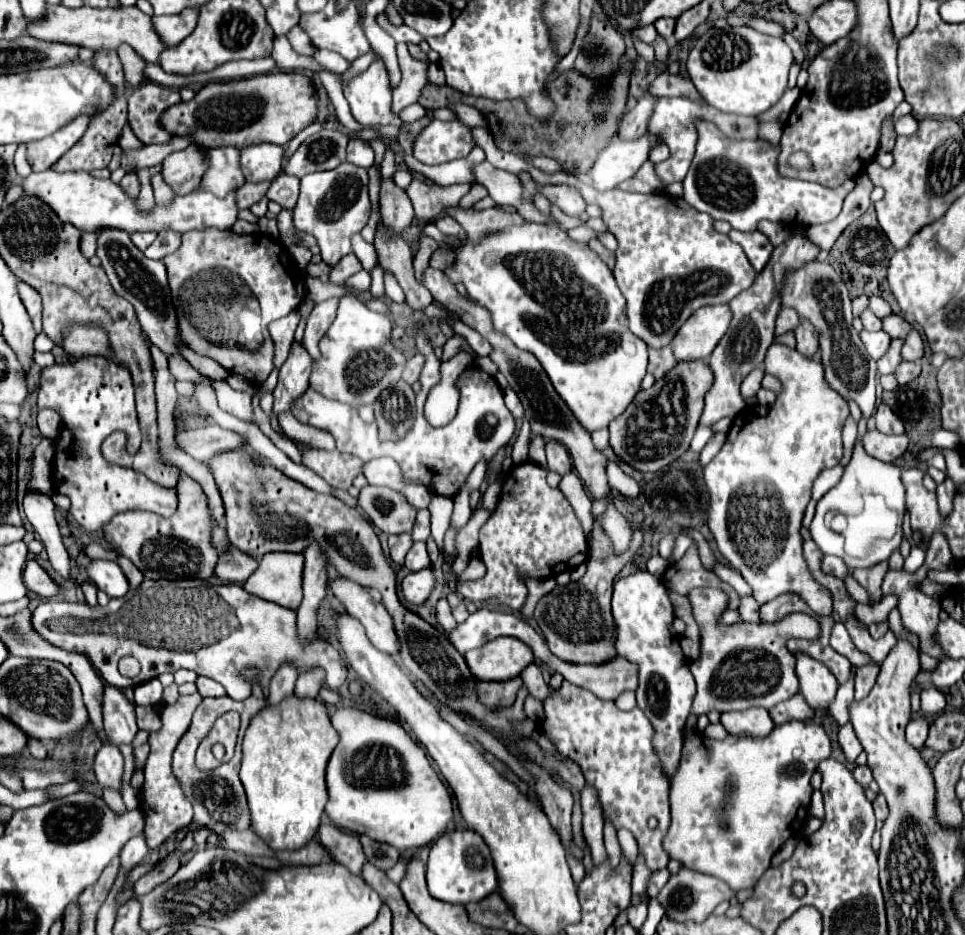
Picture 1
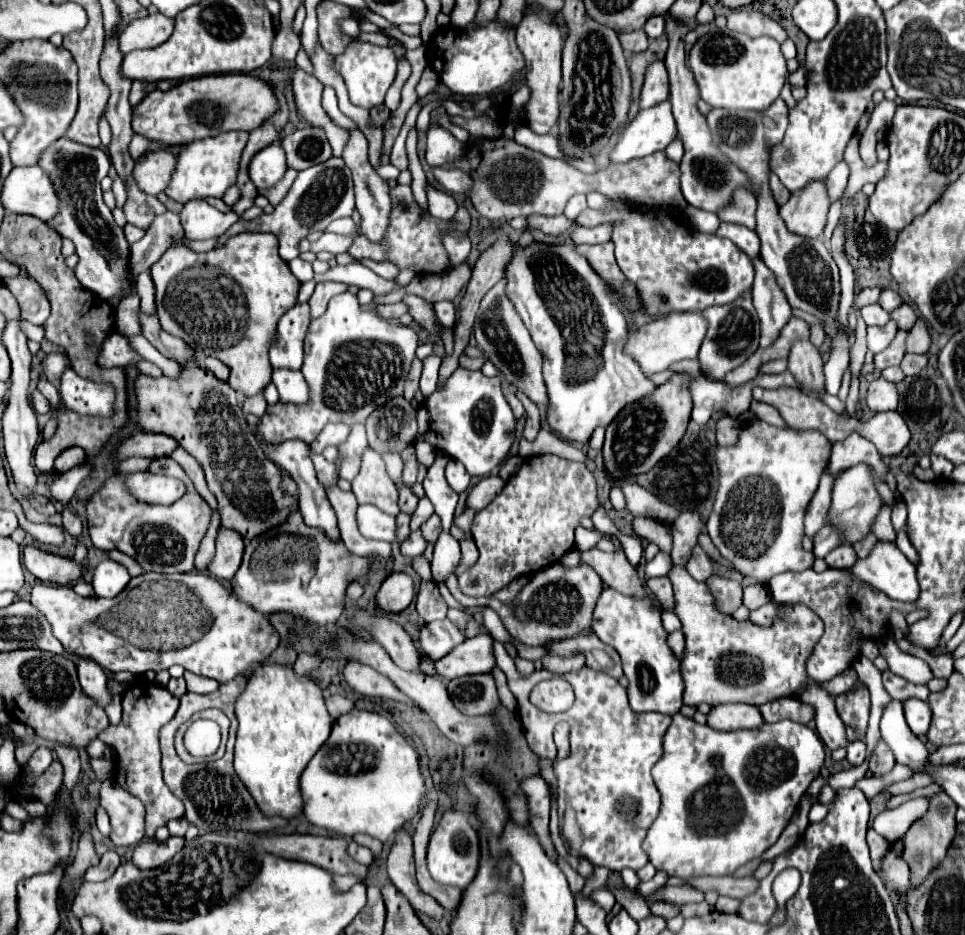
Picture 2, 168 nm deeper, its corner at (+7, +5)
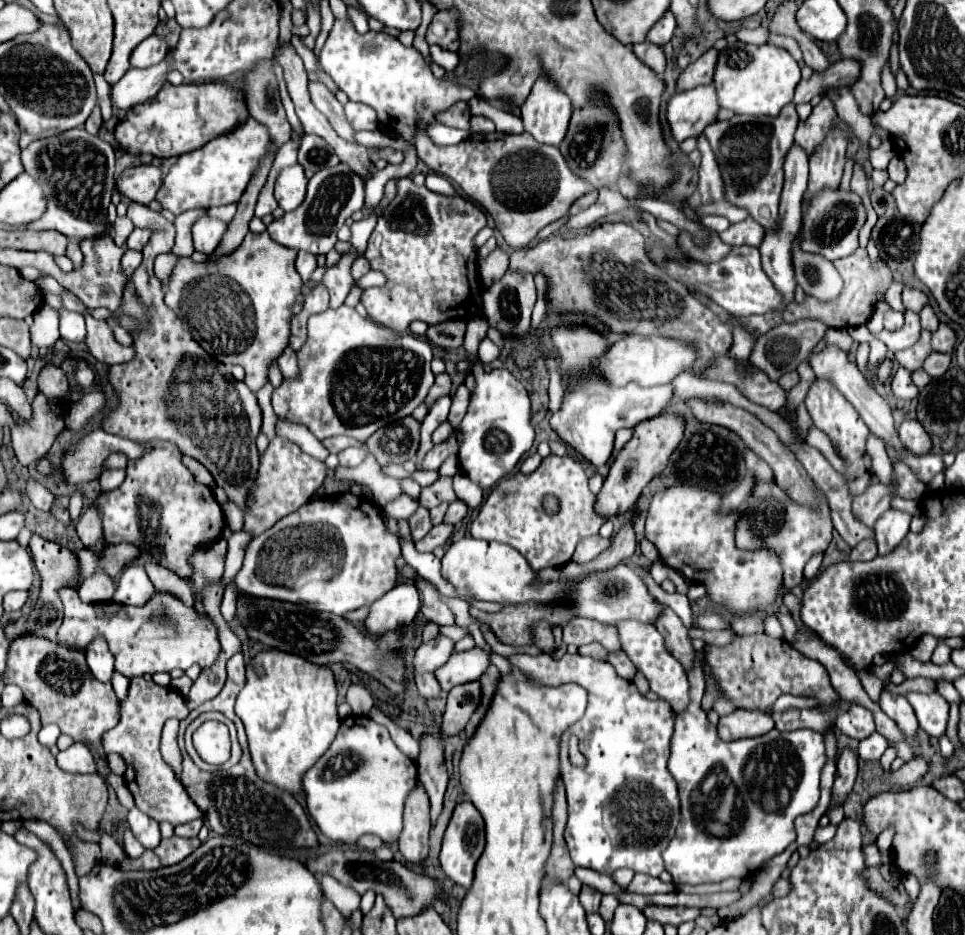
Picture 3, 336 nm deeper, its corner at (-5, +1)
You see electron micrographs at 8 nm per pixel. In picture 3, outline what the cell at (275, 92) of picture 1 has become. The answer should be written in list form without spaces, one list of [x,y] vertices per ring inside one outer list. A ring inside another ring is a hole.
[[[166,82],[160,88],[160,94],[156,94],[156,98],[128,110],[126,118],[116,124],[114,138],[116,138],[118,146],[128,154],[134,154],[134,156],[152,154],[158,158],[172,158],[172,156],[182,156],[186,152],[192,152],[192,150],[204,146],[208,140],[222,136],[228,130],[234,130],[246,118],[248,118],[248,108],[246,108],[246,102],[244,102],[244,96],[240,90],[232,90],[224,84],[214,84],[214,82],[180,84],[180,86],[172,86],[170,82]]]

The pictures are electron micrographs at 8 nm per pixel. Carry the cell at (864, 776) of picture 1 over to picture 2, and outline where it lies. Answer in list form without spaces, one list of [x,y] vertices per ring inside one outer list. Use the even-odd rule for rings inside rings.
[[[856,740],[856,742],[850,742],[848,744],[848,756],[846,760],[852,764],[852,766],[860,766],[864,760],[866,760],[866,744],[862,740]]]

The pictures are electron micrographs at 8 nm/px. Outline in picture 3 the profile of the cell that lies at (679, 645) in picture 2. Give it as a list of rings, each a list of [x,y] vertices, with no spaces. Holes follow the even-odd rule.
[[[696,656],[696,664],[694,668],[688,672],[688,682],[690,682],[690,706],[688,710],[684,710],[684,714],[676,714],[676,732],[674,732],[674,738],[672,738],[672,754],[670,754],[670,760],[668,760],[668,770],[670,774],[674,776],[674,780],[678,782],[678,790],[680,790],[680,804],[682,804],[682,818],[680,818],[680,824],[678,824],[678,830],[676,830],[676,836],[670,840],[668,848],[664,850],[662,858],[664,858],[664,864],[666,864],[666,870],[664,870],[659,878],[663,882],[676,882],[676,884],[704,884],[704,882],[722,882],[726,878],[750,878],[766,860],[774,858],[776,854],[784,852],[794,840],[796,840],[796,832],[794,832],[794,818],[798,814],[806,814],[810,812],[816,804],[818,804],[818,798],[820,798],[820,790],[818,790],[818,784],[820,784],[820,772],[822,772],[822,766],[826,764],[826,752],[824,752],[824,736],[820,732],[814,732],[814,730],[794,730],[794,732],[780,732],[780,730],[770,730],[768,734],[764,736],[758,736],[758,738],[744,738],[744,740],[734,740],[734,742],[724,742],[720,740],[718,732],[716,732],[716,726],[708,722],[706,718],[706,712],[702,710],[700,706],[700,700],[702,700],[702,694],[704,694],[704,672],[702,672],[702,658]],[[780,788],[786,788],[786,794],[788,794],[788,800],[782,802],[780,800]]]

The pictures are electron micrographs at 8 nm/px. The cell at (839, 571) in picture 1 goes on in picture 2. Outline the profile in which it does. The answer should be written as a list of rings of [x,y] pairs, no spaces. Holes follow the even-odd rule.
[[[838,546],[834,548],[826,558],[826,564],[830,568],[838,568],[838,570],[848,570],[854,562],[856,562],[856,552],[852,546]]]

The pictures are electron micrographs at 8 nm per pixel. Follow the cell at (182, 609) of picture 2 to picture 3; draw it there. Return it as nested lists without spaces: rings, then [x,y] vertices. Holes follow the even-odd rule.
[[[64,588],[60,592],[64,602],[64,620],[58,630],[58,642],[76,650],[84,650],[96,636],[104,636],[110,644],[110,652],[116,658],[116,670],[124,676],[142,676],[156,672],[170,672],[174,668],[190,668],[198,662],[208,668],[216,662],[220,642],[216,626],[210,618],[200,618],[194,608],[184,606],[170,594],[160,594],[146,606],[122,606],[116,602],[86,604],[78,598],[76,588]]]

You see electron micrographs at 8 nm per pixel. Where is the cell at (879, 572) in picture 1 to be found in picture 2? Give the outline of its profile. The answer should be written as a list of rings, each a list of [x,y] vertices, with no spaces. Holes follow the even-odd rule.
[[[870,534],[868,538],[864,538],[864,542],[856,542],[854,544],[854,550],[856,550],[856,556],[858,558],[866,558],[870,552],[872,552],[872,546],[876,546],[878,538],[874,534]]]

